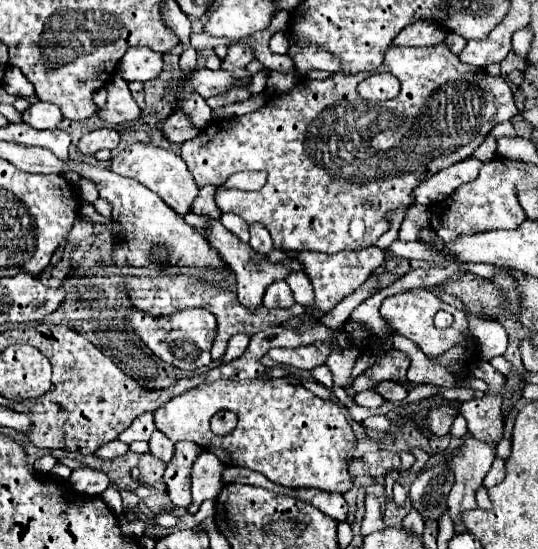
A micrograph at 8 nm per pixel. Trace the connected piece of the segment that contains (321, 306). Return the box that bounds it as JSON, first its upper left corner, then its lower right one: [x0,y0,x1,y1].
[297,246,385,312]

